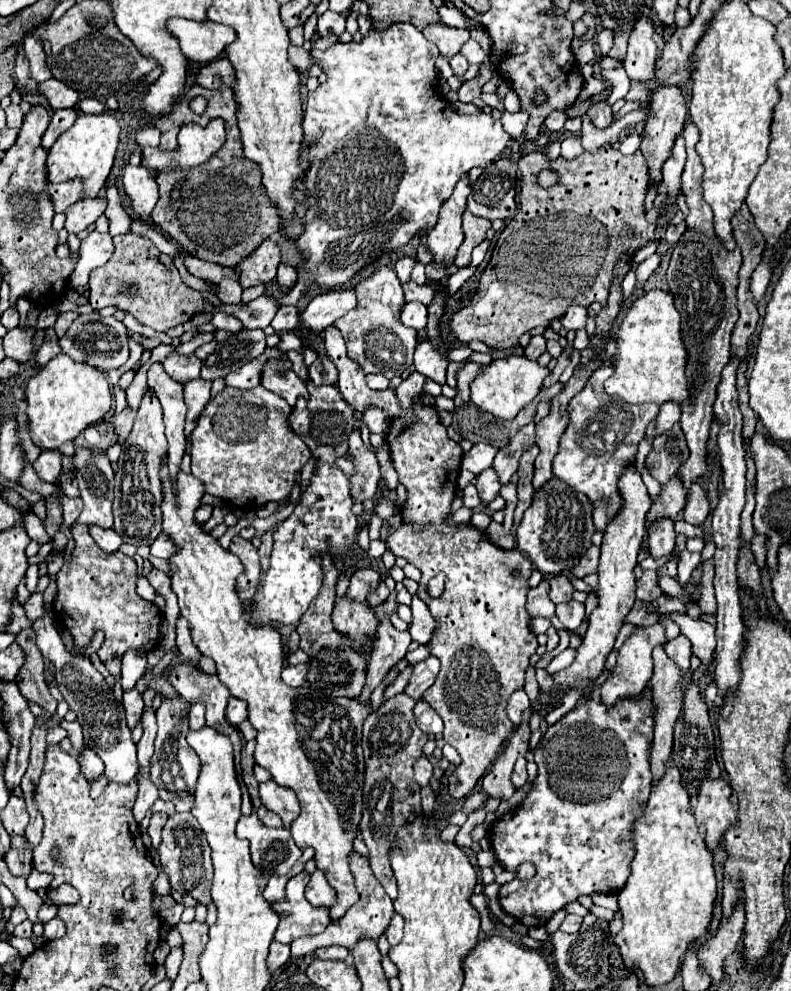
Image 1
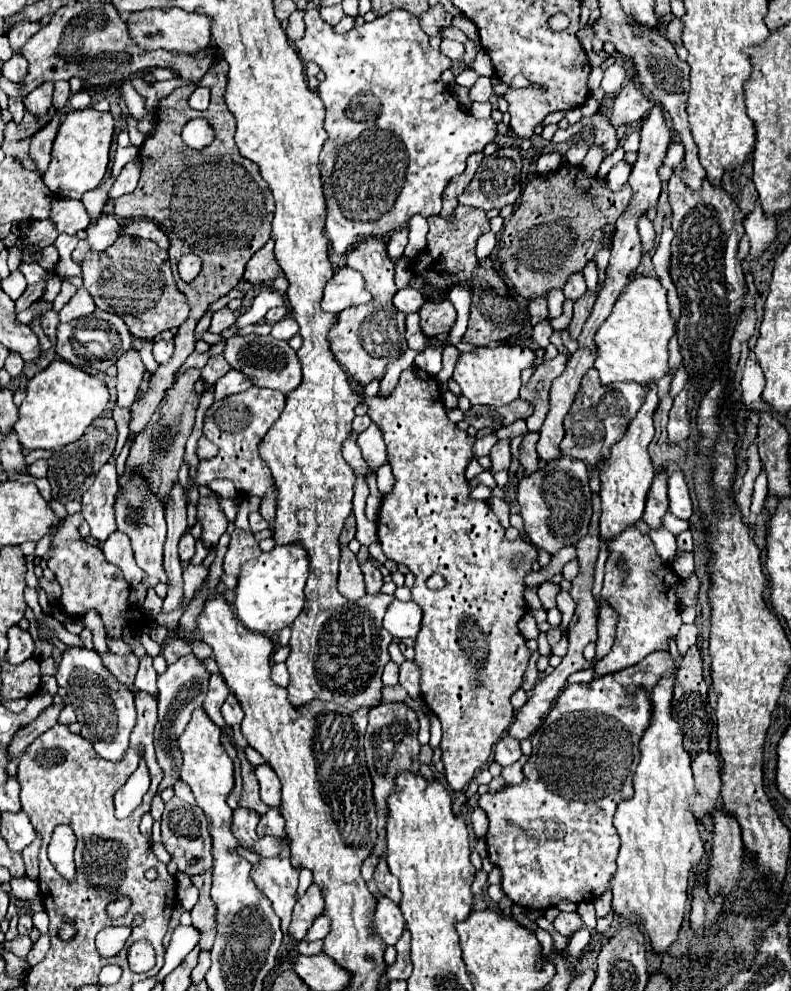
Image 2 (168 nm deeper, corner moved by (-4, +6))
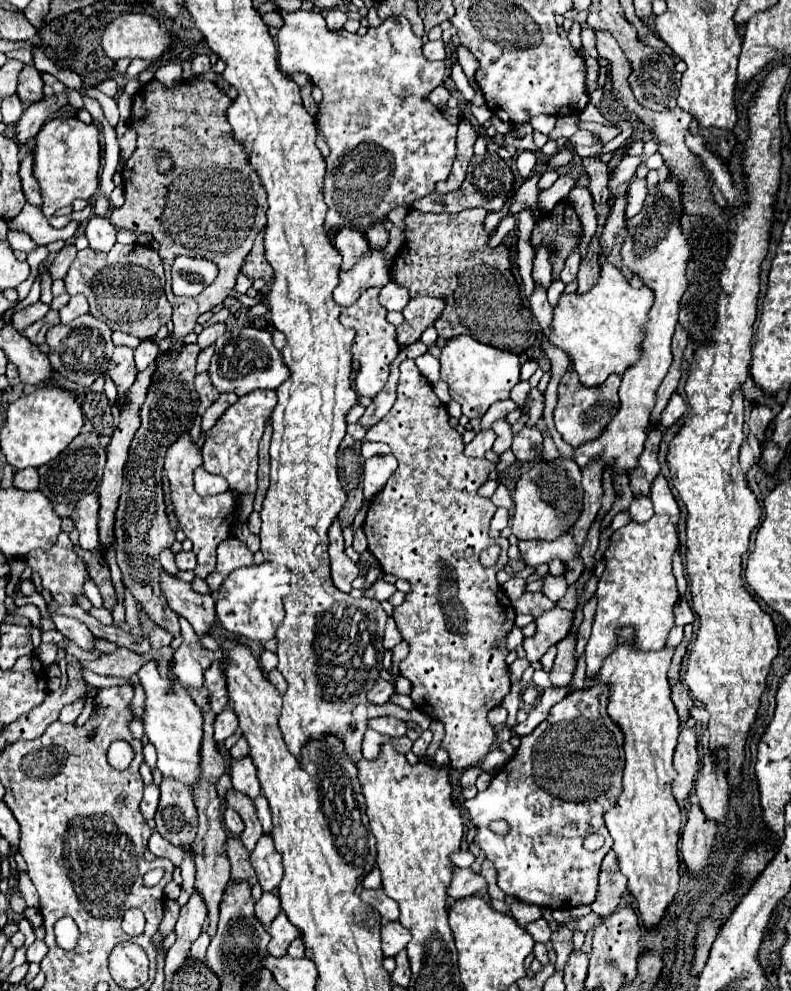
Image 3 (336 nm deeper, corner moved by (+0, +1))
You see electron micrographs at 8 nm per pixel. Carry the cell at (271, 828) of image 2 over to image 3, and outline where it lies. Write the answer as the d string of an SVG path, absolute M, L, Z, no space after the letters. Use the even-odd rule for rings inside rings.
M264 833L252 855L250 863L256 869L258 883L262 885L262 891L274 891L282 881L282 855L274 849L274 841L270 833Z

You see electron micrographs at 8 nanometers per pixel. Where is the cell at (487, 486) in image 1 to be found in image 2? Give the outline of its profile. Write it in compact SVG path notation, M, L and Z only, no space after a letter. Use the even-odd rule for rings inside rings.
M504 438L504 440L498 440L490 452L490 458L492 458L492 474L498 472L498 470L504 470L510 466L510 440Z

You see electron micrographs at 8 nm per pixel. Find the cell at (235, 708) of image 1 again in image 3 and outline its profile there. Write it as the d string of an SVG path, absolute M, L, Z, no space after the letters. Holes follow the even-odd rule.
M224 709L220 715L216 715L216 723L214 723L216 743L222 743L224 739L228 739L236 729L238 729L238 717L232 709Z

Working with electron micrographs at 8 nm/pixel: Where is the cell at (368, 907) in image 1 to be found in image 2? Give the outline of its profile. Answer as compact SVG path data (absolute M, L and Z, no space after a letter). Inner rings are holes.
M380 896L376 904L376 912L374 912L372 932L380 936L384 944L394 946L400 940L404 928L406 928L406 922L400 908L392 900L386 900L384 896Z

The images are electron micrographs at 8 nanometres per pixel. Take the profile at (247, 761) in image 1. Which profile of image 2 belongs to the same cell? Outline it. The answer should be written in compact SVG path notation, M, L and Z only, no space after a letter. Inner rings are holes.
M238 748L238 760L240 760L242 782L244 782L244 786L242 786L242 796L240 796L240 806L252 808L254 812L258 812L258 816L264 816L270 806L260 800L258 782L256 782L256 776L254 776L254 766L246 760L244 750L240 750L240 748Z

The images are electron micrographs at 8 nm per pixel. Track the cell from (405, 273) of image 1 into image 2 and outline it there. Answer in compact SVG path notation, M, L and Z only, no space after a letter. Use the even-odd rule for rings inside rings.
M406 228L398 230L396 234L394 234L394 232L390 234L390 238L386 240L386 248L388 248L390 258L398 258L398 256L402 256L402 254L404 254L404 248L406 248L406 242L408 242L406 234L408 234L408 230L406 230Z

